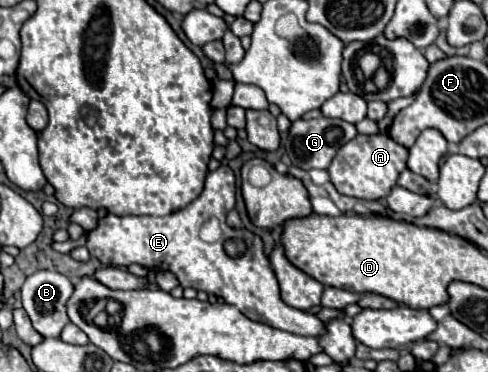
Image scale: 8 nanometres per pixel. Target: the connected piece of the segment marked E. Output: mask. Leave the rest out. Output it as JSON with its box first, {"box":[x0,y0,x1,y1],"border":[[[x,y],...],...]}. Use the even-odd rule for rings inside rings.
{"box":[87,166,323,334],"border":[[[221,166],[215,172],[209,172],[205,178],[205,188],[185,210],[179,210],[167,218],[155,216],[113,216],[107,214],[99,220],[99,226],[87,236],[87,250],[105,266],[123,266],[141,264],[151,270],[169,270],[177,276],[183,288],[191,286],[195,290],[205,290],[207,294],[221,296],[227,304],[239,306],[251,320],[267,322],[279,330],[291,334],[323,334],[323,322],[315,314],[307,314],[287,306],[281,298],[277,278],[269,264],[269,258],[263,252],[263,242],[253,232],[241,228],[229,228],[225,216],[235,208],[235,174],[229,166]],[[209,218],[221,222],[223,238],[243,238],[249,246],[247,254],[241,258],[229,258],[223,252],[223,240],[209,244],[199,238],[199,230]]]}

